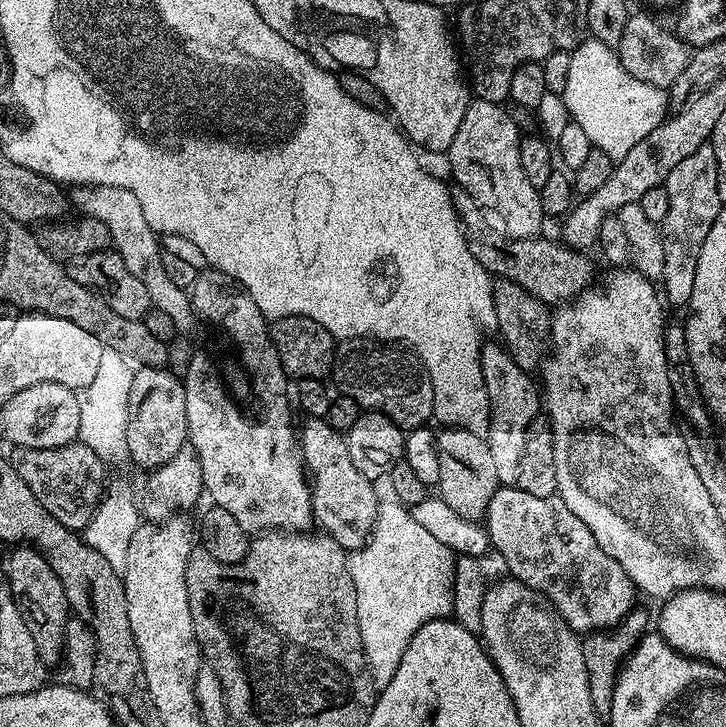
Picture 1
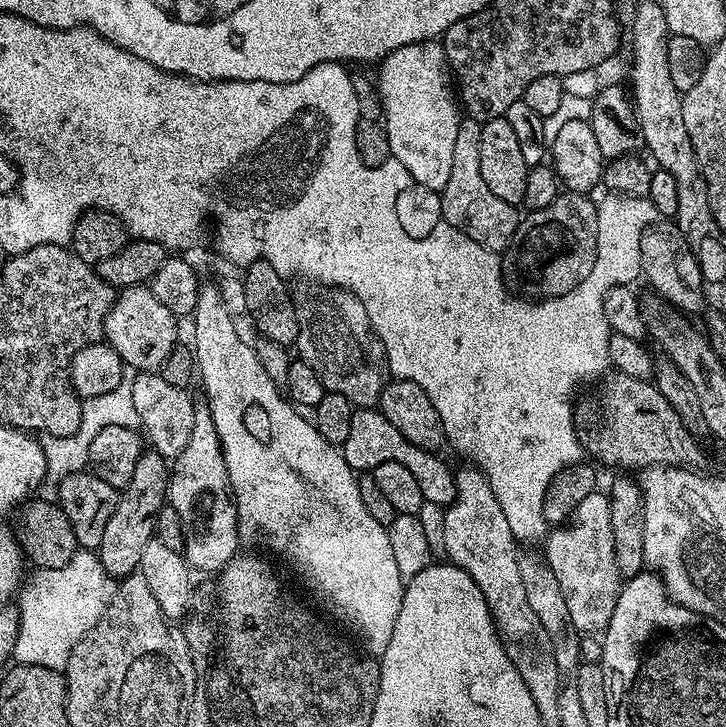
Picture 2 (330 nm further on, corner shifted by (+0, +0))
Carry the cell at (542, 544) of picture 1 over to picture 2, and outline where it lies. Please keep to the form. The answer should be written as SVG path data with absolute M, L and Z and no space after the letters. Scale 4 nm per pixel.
M356 408L353 411L350 434L342 445L342 451L346 462L357 474L371 473L372 469L382 466L382 462L398 462L401 466L406 466L410 474L414 474L424 495L424 502L436 503L444 509L454 502L456 477L453 469L448 469L447 462L439 460L441 457L437 453L414 446L414 442L407 440L398 426L390 426L390 422L386 422L384 415L376 408Z

